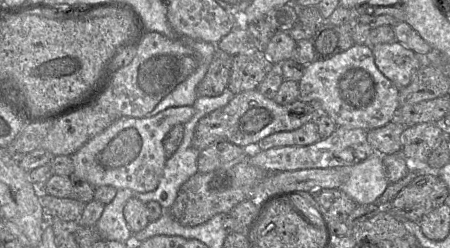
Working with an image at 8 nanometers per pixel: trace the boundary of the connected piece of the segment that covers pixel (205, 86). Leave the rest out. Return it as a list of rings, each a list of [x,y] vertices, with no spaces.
[[[218,50],[209,65],[203,80],[197,86],[198,96],[216,97],[228,87],[233,56]]]

